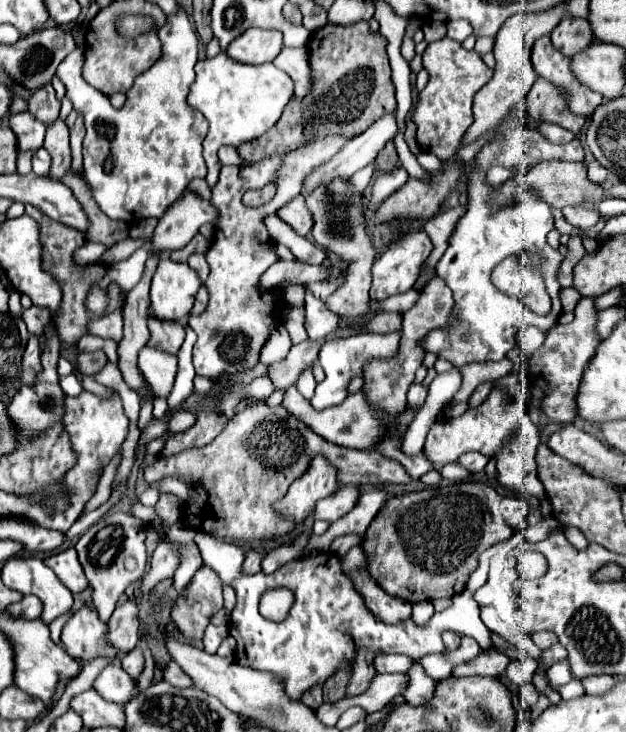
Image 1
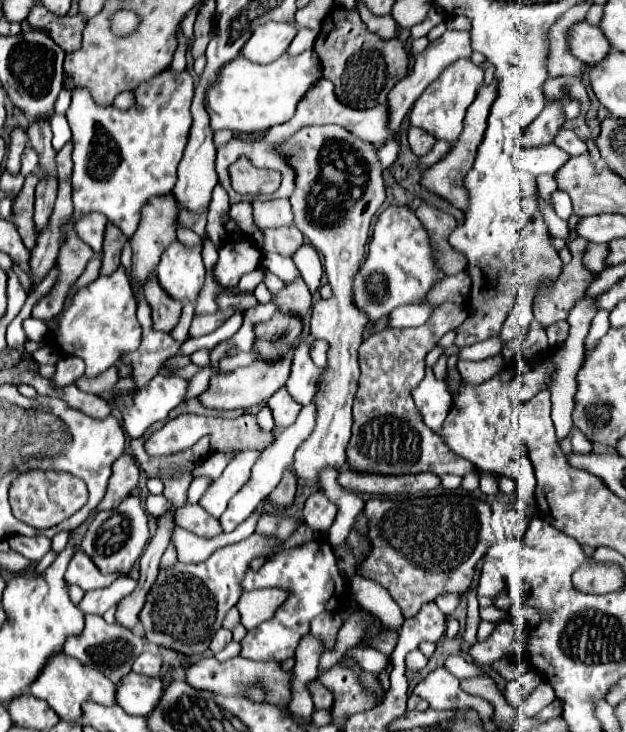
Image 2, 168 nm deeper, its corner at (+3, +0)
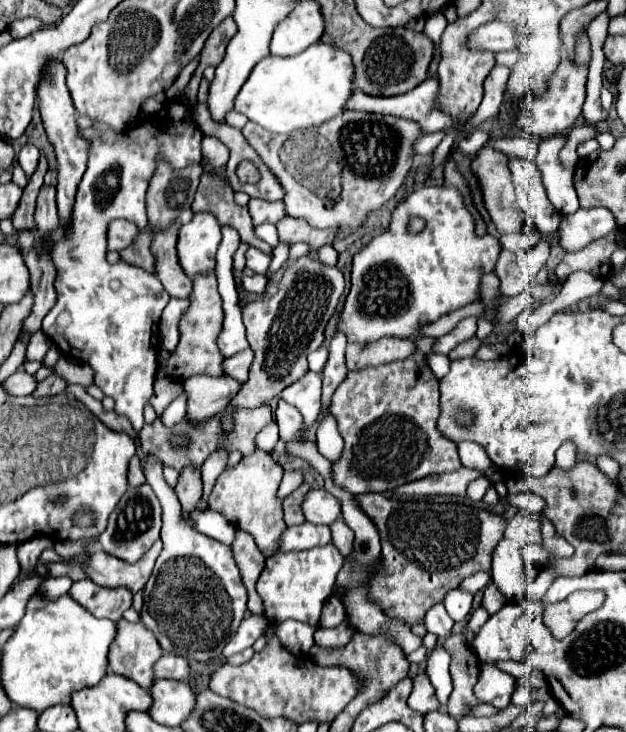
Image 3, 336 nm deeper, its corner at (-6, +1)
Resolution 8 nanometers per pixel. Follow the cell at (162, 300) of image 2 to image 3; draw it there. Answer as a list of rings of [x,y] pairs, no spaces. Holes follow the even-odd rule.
[[[179,222],[171,226],[171,230],[157,234],[151,244],[151,254],[155,258],[155,270],[159,282],[165,286],[165,292],[173,298],[189,298],[193,290],[193,282],[183,274],[179,260],[175,258],[175,242],[179,232]]]

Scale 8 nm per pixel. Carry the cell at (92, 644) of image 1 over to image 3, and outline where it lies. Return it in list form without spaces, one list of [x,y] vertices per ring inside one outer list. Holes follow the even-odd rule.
[[[125,618],[117,622],[117,634],[109,650],[109,670],[131,678],[141,688],[149,690],[153,682],[153,664],[161,656],[159,642],[141,622],[131,624]]]

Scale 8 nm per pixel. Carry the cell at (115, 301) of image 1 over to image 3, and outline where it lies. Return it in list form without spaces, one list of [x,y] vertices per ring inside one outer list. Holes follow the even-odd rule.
[[[45,154],[41,156],[39,160],[39,166],[35,170],[35,174],[29,178],[29,184],[25,186],[23,190],[23,198],[17,206],[17,210],[13,212],[13,228],[17,232],[21,230],[33,230],[35,232],[35,202],[37,202],[37,194],[39,194],[39,188],[43,184],[43,176],[47,173],[47,160],[45,160]]]

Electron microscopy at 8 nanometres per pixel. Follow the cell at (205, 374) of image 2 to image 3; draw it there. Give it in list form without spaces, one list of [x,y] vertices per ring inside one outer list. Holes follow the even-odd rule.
[[[181,394],[163,410],[161,420],[167,422],[169,426],[175,426],[185,414],[187,414],[187,394]]]

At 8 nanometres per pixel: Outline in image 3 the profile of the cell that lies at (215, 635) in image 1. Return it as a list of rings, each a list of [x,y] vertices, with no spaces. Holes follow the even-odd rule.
[[[249,616],[249,618],[245,618],[245,620],[241,622],[241,626],[237,628],[237,632],[235,632],[235,634],[231,636],[231,640],[227,642],[227,646],[223,648],[225,658],[229,658],[229,656],[233,656],[233,654],[237,654],[237,652],[253,646],[253,642],[263,634],[263,630],[265,630],[267,626],[271,626],[271,624],[267,622],[267,618],[259,618],[259,616]]]

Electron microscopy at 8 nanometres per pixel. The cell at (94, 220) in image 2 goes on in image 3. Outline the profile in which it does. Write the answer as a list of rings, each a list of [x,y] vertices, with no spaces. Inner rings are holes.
[[[127,220],[109,222],[109,228],[107,228],[109,250],[115,250],[115,252],[123,250],[125,246],[131,244],[131,240],[135,238],[137,232],[139,232],[139,228],[133,222],[127,222]]]

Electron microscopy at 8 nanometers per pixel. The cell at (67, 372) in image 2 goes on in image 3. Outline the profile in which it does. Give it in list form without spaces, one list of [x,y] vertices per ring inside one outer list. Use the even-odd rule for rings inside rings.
[[[51,374],[49,378],[45,378],[43,382],[37,384],[37,390],[33,392],[33,396],[35,396],[35,398],[41,398],[41,396],[55,396],[55,394],[61,394],[65,386],[67,386],[65,378],[57,376],[57,374]]]

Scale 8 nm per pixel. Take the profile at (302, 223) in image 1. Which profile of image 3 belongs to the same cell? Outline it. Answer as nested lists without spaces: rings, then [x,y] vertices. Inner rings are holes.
[[[251,198],[249,200],[249,212],[253,216],[255,226],[259,226],[263,222],[277,224],[279,220],[283,220],[287,216],[285,204],[281,200],[279,202],[267,202],[267,200],[255,200],[255,198]]]

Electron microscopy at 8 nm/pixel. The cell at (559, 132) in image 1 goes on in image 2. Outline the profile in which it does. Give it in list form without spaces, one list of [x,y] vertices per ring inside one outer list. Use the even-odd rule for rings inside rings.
[[[560,129],[558,135],[556,135],[556,139],[554,139],[554,143],[556,143],[560,149],[564,149],[566,153],[570,153],[572,157],[574,157],[574,155],[582,155],[582,153],[588,151],[586,143],[584,143],[574,131],[570,131],[570,129]]]

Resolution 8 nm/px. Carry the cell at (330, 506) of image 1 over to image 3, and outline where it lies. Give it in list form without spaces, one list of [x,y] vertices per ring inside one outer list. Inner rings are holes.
[[[309,490],[301,504],[307,522],[313,524],[333,524],[341,516],[341,504],[327,490]]]

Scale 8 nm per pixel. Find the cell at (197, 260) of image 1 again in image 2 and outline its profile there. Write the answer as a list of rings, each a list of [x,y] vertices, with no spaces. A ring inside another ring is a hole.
[[[179,227],[177,229],[177,238],[187,247],[193,247],[194,245],[202,243],[201,237],[195,234],[191,229],[185,227]]]

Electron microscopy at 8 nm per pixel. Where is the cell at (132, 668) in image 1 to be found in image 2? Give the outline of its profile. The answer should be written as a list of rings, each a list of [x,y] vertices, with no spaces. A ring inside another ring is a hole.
[[[146,649],[134,661],[134,667],[132,667],[134,673],[142,673],[142,675],[148,675],[148,677],[158,677],[160,669],[162,669],[162,655],[158,651],[152,651],[152,649]]]

